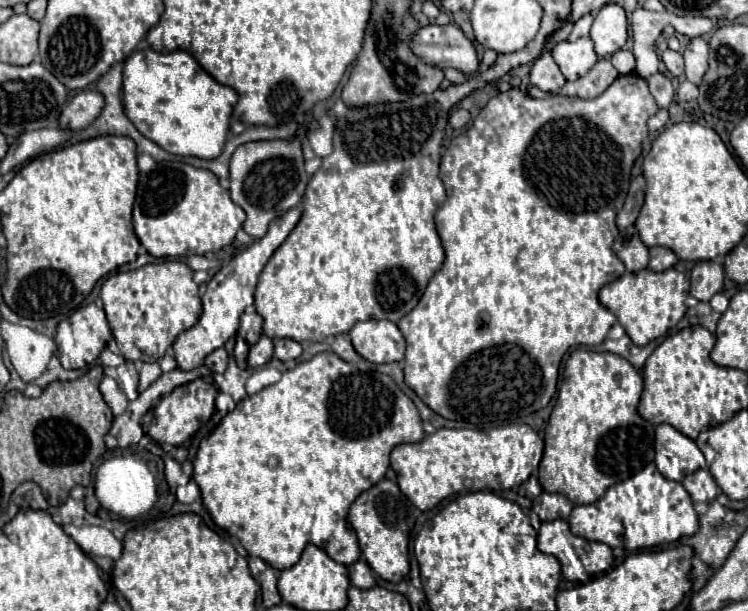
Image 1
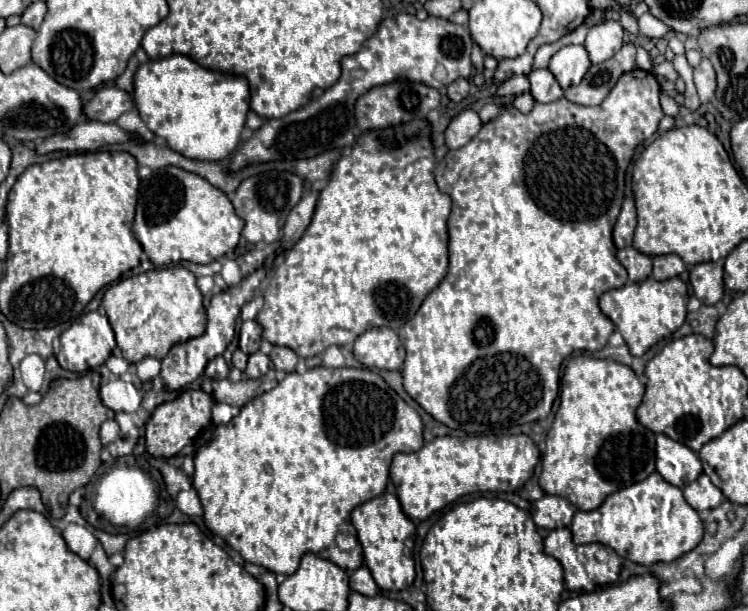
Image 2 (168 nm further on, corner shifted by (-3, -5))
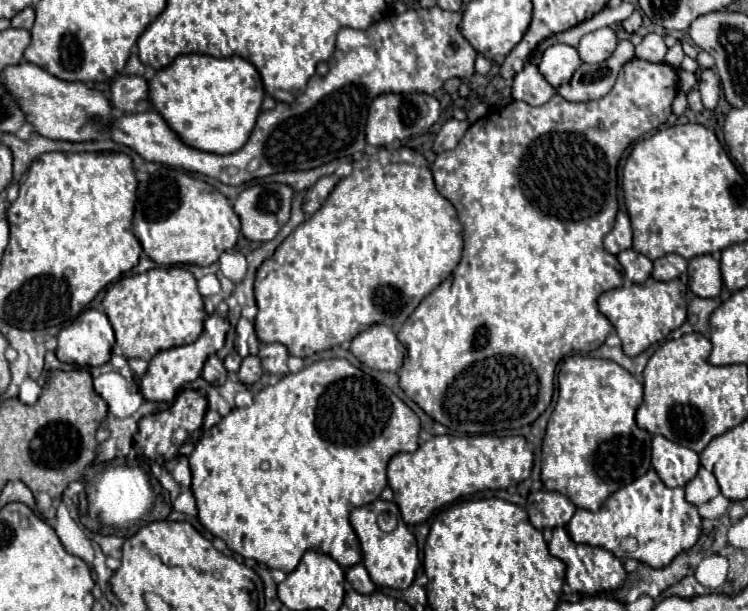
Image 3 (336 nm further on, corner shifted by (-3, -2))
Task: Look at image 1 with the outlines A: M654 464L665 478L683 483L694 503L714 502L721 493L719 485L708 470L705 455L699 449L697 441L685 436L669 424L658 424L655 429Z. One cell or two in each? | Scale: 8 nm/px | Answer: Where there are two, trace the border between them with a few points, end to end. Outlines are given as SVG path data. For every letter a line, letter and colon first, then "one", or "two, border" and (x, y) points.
A: two, border (707, 469), (699, 468), (693, 470), (682, 482)

